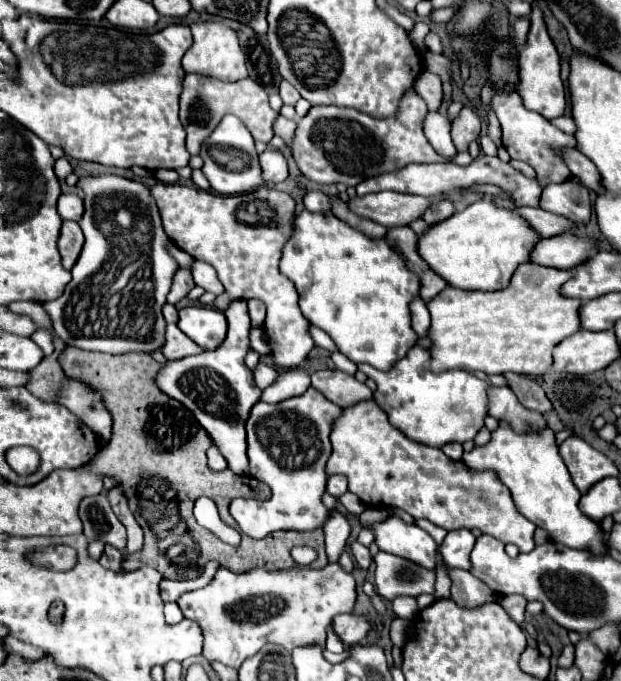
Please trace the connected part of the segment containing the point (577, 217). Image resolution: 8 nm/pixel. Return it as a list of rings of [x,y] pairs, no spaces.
[[[577,179],[551,183],[543,189],[541,209],[569,219],[575,227],[585,227],[591,217],[589,191]]]

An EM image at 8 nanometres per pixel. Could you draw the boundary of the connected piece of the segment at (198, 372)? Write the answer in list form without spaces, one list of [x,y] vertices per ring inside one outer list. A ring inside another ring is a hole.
[[[235,301],[227,311],[225,317],[229,321],[229,331],[223,345],[215,351],[205,351],[193,357],[183,357],[177,361],[167,361],[161,365],[155,383],[157,387],[167,393],[171,399],[183,403],[187,409],[193,411],[197,421],[205,427],[213,443],[221,449],[223,457],[229,463],[229,469],[235,475],[247,477],[249,473],[249,459],[247,459],[247,441],[245,441],[245,421],[249,417],[251,405],[255,405],[261,397],[261,389],[253,381],[253,371],[245,365],[245,355],[251,349],[249,345],[249,315],[247,303]],[[227,399],[231,403],[231,413],[227,415]]]

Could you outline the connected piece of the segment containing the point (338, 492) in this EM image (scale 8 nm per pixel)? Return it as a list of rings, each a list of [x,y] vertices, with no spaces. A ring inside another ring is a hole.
[[[331,475],[327,479],[327,493],[331,493],[335,499],[339,499],[347,491],[347,477],[343,475]]]

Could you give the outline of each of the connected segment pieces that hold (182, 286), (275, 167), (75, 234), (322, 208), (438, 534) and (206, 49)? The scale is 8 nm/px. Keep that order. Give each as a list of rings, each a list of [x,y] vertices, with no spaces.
[[[179,267],[177,273],[175,273],[175,277],[173,277],[173,285],[171,285],[171,291],[169,291],[169,295],[167,295],[167,301],[175,305],[175,303],[181,301],[183,297],[187,297],[187,293],[189,293],[193,287],[195,287],[195,283],[193,283],[191,271],[185,269],[185,267]]]
[[[265,149],[259,155],[259,163],[261,163],[261,171],[263,171],[263,183],[265,185],[275,185],[279,181],[287,179],[287,161],[279,151],[271,151]]]
[[[63,221],[57,245],[59,245],[61,259],[63,259],[63,267],[69,271],[75,265],[75,261],[81,253],[81,247],[83,247],[83,233],[81,233],[79,223]]]
[[[323,191],[307,193],[303,203],[305,203],[305,209],[311,213],[329,213],[331,211],[331,197],[325,195]]]
[[[417,519],[417,521],[415,521],[415,525],[419,525],[421,529],[425,529],[425,531],[435,539],[435,543],[437,543],[437,545],[439,545],[439,543],[445,539],[445,535],[447,535],[447,531],[445,531],[445,529],[441,529],[441,527],[433,525],[431,521],[425,521],[425,519]]]
[[[203,21],[203,23],[191,23],[191,31],[193,31],[193,47],[183,57],[185,73],[199,73],[221,81],[239,81],[247,77],[245,53],[241,51],[237,33],[231,27],[215,21]]]

